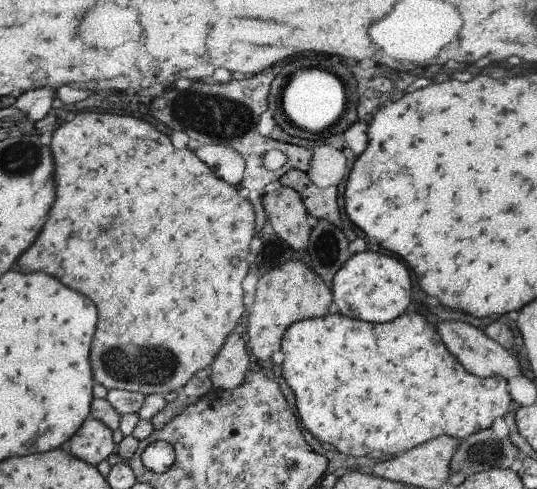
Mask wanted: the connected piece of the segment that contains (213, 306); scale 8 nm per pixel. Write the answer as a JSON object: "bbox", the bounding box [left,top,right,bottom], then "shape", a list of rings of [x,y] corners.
{"bbox":[17,112,253,396],"shape":[[[79,112],[73,116],[73,120],[63,122],[51,136],[51,158],[53,158],[53,190],[55,190],[55,202],[51,204],[51,210],[47,212],[47,220],[35,238],[35,242],[17,258],[17,266],[21,272],[47,272],[61,280],[63,284],[71,286],[73,290],[87,296],[95,308],[97,308],[97,328],[91,340],[91,352],[89,352],[89,364],[93,380],[109,390],[125,390],[125,392],[141,392],[145,396],[165,392],[177,392],[181,390],[193,372],[199,368],[205,368],[217,350],[221,348],[225,336],[235,328],[237,320],[243,312],[243,290],[241,280],[247,274],[247,246],[253,234],[253,206],[239,198],[237,190],[229,186],[227,182],[219,180],[201,160],[197,160],[191,152],[177,150],[171,146],[169,138],[155,130],[151,124],[133,118],[133,116],[119,116],[119,114],[99,114],[99,112]]]}

